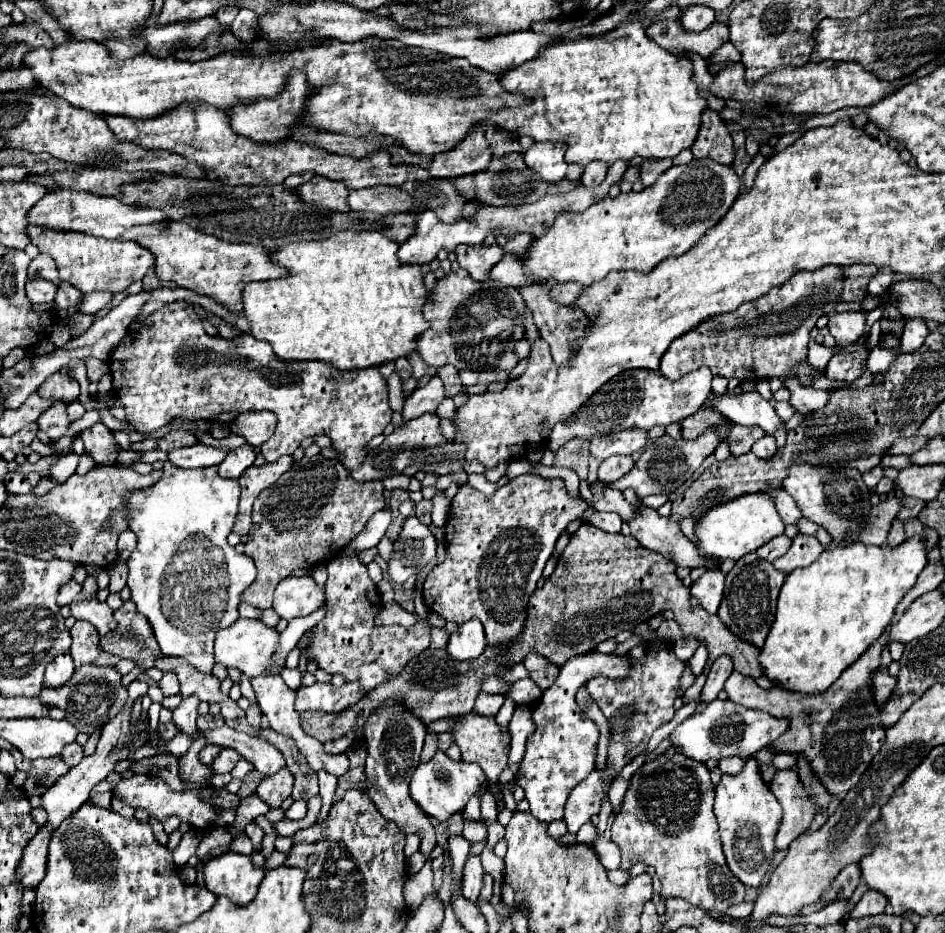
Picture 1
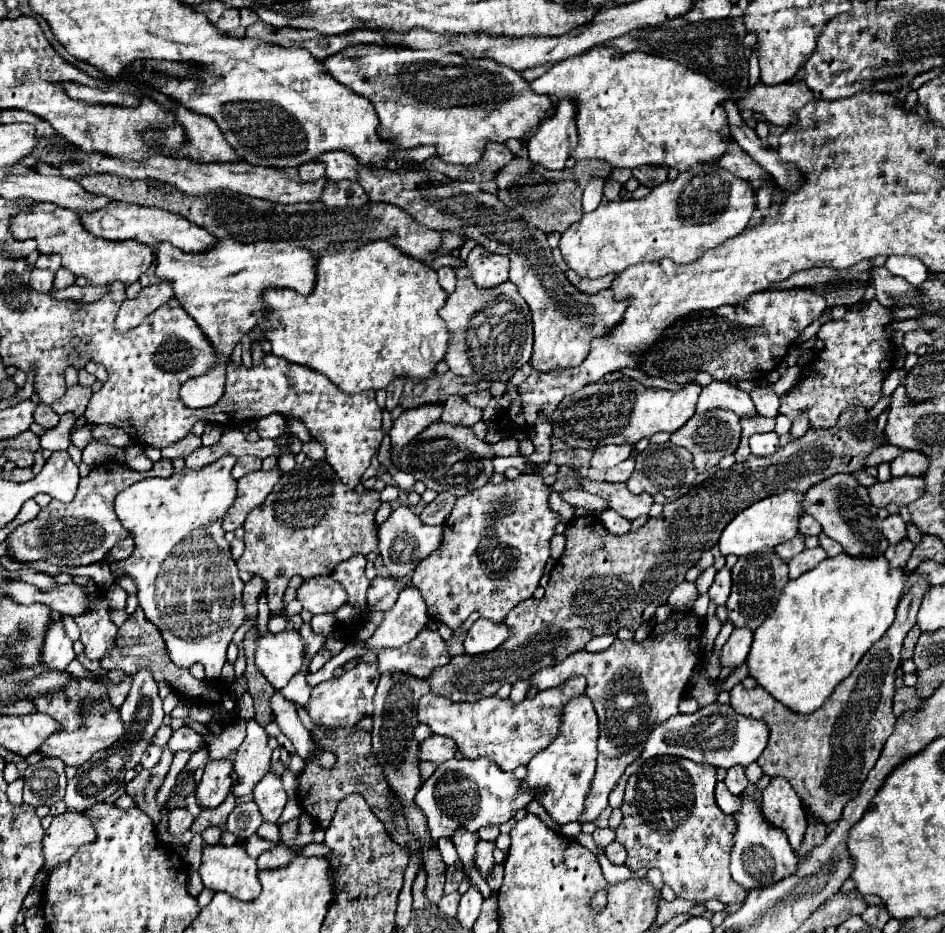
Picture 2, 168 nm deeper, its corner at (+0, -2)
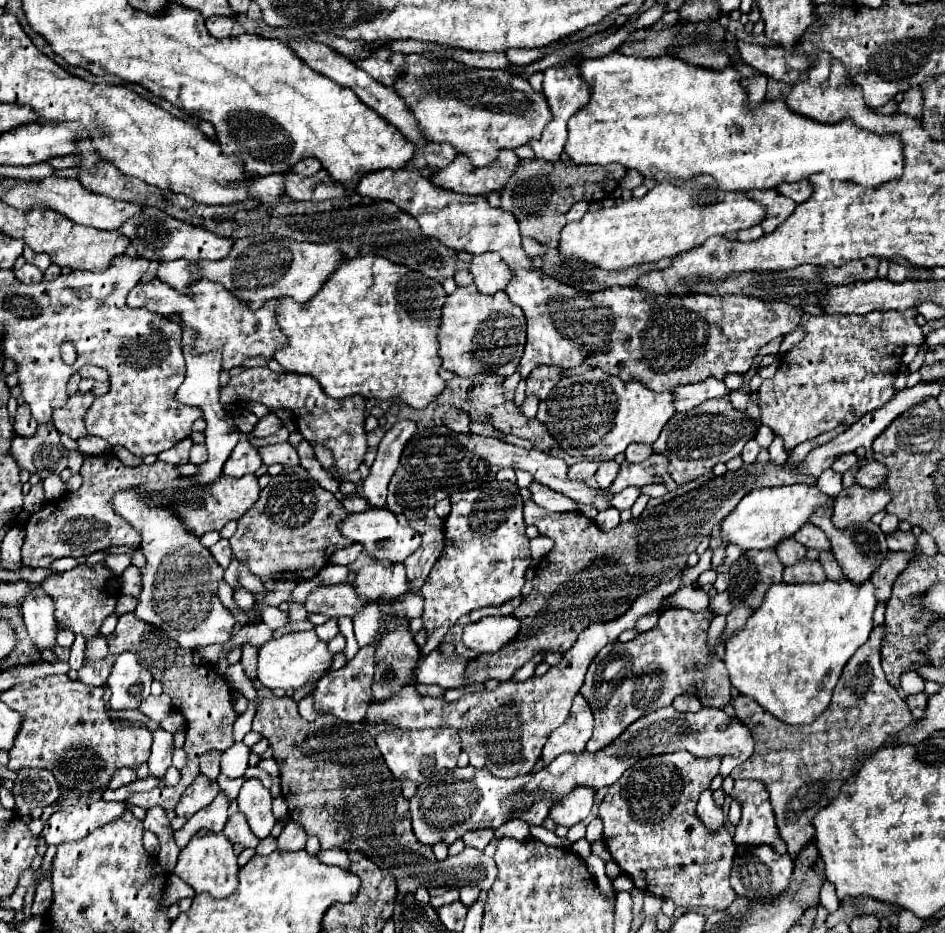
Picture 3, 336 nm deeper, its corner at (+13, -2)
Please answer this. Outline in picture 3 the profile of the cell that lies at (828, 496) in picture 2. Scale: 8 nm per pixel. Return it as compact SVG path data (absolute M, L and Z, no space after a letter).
M824 506L824 508L818 508L812 516L810 516L810 522L814 526L818 526L820 530L824 530L824 534L828 536L830 540L830 550L834 554L834 558L838 560L844 576L854 582L854 584L862 584L864 580L868 580L872 576L872 572L882 564L888 548L886 548L886 536L884 532L880 530L878 524L872 524L872 522L866 522L862 526L854 526L854 528L846 528L846 530L840 530L834 526L832 522L832 508L834 506Z

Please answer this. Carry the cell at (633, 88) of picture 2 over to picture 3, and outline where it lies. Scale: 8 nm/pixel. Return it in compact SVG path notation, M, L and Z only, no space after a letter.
M608 54L602 58L580 58L580 78L590 86L588 104L568 120L568 142L564 152L576 164L622 164L638 170L644 178L688 180L698 174L710 174L722 190L776 188L782 182L800 182L816 172L836 170L838 180L850 180L876 188L902 174L904 158L898 138L880 138L860 130L852 122L818 124L788 110L784 96L776 102L762 102L754 112L746 106L746 90L740 86L740 74L730 66L724 72L688 66L678 58L630 58Z

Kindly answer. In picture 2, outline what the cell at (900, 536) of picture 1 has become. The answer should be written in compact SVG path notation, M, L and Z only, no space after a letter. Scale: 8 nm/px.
M903 540L903 542L895 544L895 546L889 546L887 552L885 552L885 558L887 558L889 566L891 568L905 568L907 560L909 560L909 556L913 552L913 548L915 546L913 546L911 540Z

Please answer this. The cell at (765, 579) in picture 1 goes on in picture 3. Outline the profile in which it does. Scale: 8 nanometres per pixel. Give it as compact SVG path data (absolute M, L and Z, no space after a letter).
M746 550L730 566L730 602L756 610L770 584L782 582L782 562L774 550Z

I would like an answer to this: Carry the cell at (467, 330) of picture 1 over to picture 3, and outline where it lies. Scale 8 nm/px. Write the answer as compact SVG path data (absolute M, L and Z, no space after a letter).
M474 284L458 286L448 298L442 308L442 318L438 326L438 346L442 366L458 376L474 376L474 374L502 374L510 376L516 372L520 356L524 352L526 342L526 320L522 308L512 304L504 292L498 294L480 294Z

